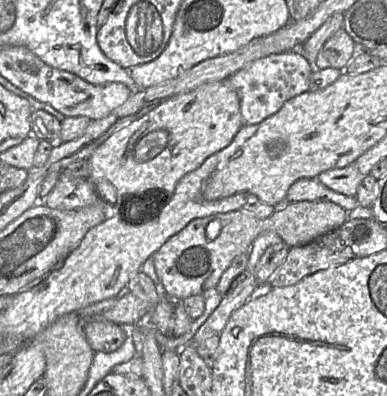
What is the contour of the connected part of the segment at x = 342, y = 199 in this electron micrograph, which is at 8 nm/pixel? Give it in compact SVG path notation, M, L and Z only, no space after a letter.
M302 178L294 182L287 191L285 201L287 203L299 201L332 202L347 212L359 205L356 197L349 197L342 193L335 192L321 184L317 178Z

